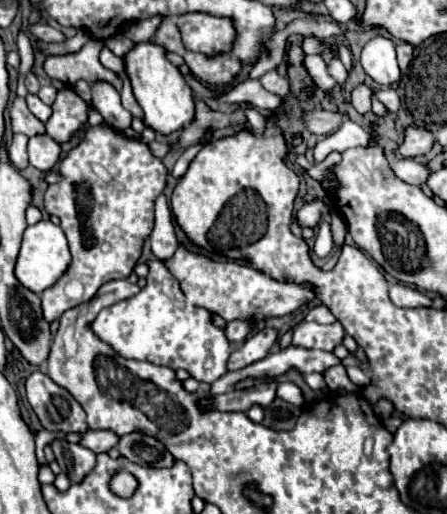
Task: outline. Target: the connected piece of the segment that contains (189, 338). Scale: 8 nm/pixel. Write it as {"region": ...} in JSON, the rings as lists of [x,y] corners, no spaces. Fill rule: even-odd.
{"region":[[[157,259],[149,261],[147,287],[135,297],[105,307],[93,321],[93,331],[117,353],[137,361],[149,361],[171,369],[185,369],[201,383],[213,383],[227,373],[231,345],[225,333],[209,323],[209,311],[185,301],[177,279]]]}

